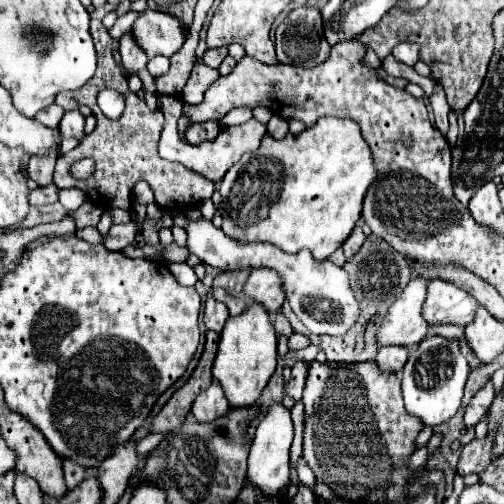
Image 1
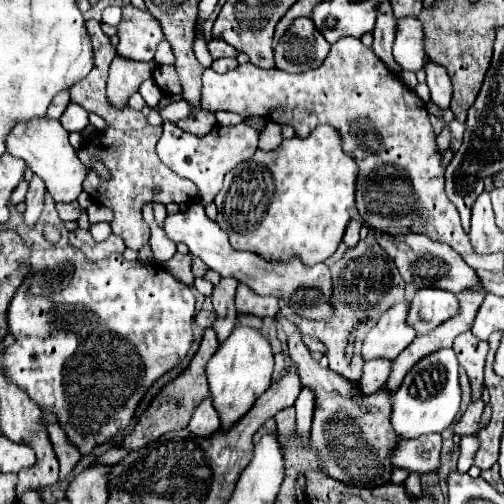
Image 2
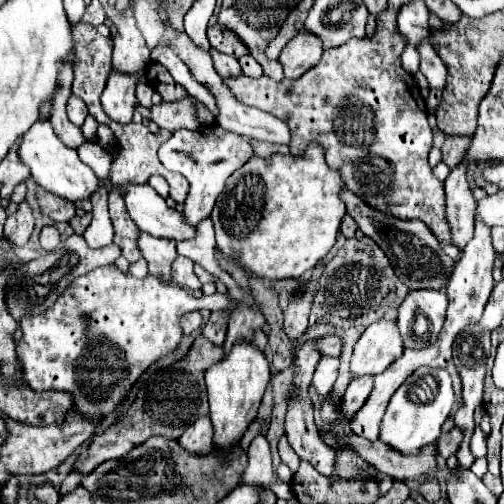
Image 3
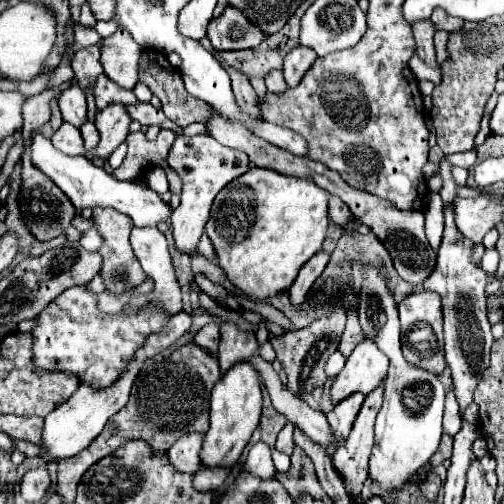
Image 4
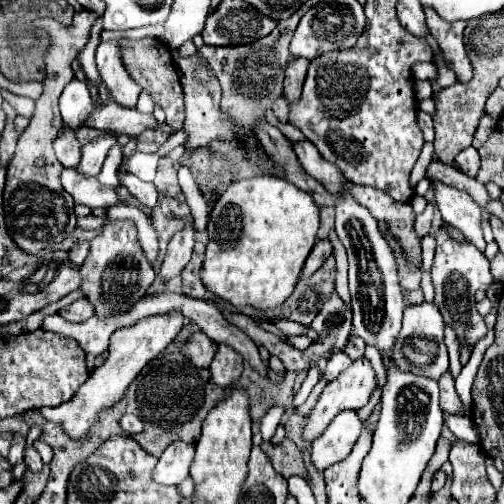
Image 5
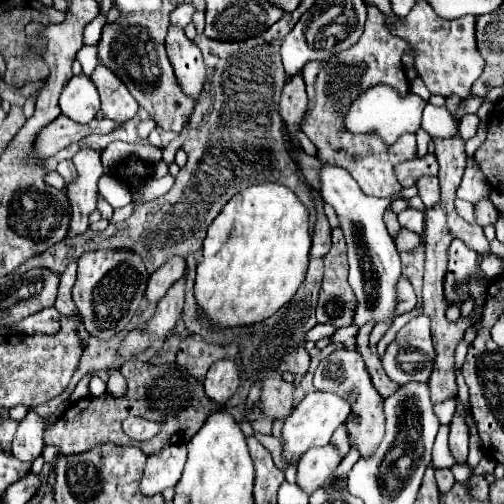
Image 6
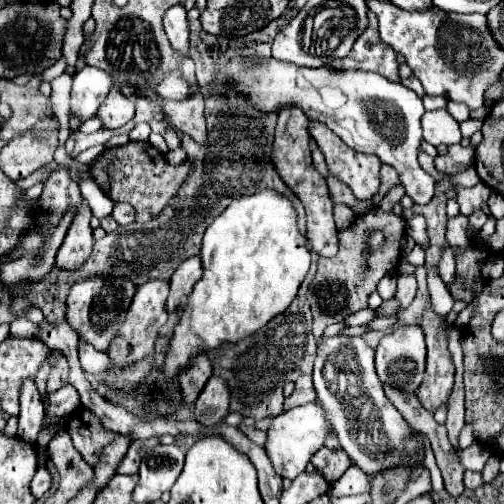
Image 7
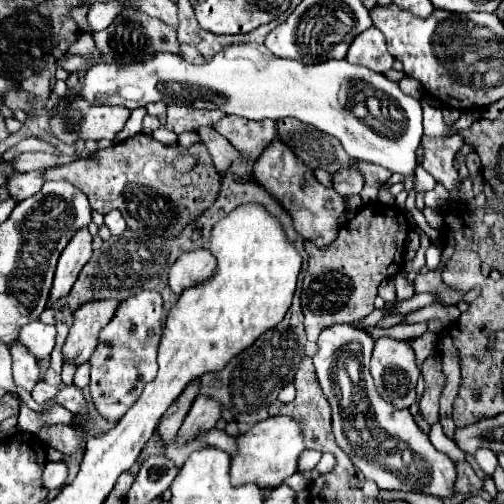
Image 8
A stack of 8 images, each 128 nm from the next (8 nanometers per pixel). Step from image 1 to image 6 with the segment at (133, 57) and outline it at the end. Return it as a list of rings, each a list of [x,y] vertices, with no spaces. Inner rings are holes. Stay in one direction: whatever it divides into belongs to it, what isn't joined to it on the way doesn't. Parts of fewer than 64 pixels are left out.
[[[92,148],[80,150],[74,156],[74,166],[78,168],[78,180],[68,188],[70,200],[70,228],[68,236],[76,236],[88,230],[88,216],[96,210],[98,196],[98,178],[104,174],[100,154]]]

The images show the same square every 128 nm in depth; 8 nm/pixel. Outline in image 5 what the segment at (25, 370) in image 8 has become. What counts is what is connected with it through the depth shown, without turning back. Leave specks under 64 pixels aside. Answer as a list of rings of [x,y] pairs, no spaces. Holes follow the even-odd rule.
[[[24,446],[24,464],[26,464],[32,472],[38,472],[38,470],[42,468],[40,454],[36,452],[34,446]]]

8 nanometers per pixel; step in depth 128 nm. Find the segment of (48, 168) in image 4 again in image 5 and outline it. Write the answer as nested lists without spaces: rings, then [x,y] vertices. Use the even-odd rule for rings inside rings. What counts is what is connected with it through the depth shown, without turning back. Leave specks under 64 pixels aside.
[[[76,170],[62,172],[62,186],[74,198],[76,204],[86,204],[90,208],[100,208],[100,206],[108,208],[118,204],[118,196],[114,188],[102,186],[98,184],[96,178],[86,178]]]

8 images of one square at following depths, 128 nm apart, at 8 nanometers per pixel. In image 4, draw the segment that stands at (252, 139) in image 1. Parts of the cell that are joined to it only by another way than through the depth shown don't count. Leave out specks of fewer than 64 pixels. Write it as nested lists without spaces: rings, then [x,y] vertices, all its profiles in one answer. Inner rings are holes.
[[[182,134],[176,136],[170,154],[168,154],[168,166],[178,172],[182,178],[182,200],[180,206],[172,210],[172,234],[174,234],[174,246],[182,254],[192,254],[196,250],[196,244],[204,232],[204,226],[208,222],[210,206],[216,198],[216,194],[232,180],[242,176],[248,170],[248,156],[244,152],[234,148],[224,148],[220,142],[216,142],[212,136],[192,136],[186,138]]]

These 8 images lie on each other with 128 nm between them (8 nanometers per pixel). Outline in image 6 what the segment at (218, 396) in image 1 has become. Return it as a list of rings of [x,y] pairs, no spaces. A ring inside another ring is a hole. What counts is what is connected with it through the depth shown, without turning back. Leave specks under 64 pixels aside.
[[[170,444],[146,460],[146,470],[140,480],[140,492],[144,496],[162,494],[166,488],[178,484],[186,462],[186,446]]]

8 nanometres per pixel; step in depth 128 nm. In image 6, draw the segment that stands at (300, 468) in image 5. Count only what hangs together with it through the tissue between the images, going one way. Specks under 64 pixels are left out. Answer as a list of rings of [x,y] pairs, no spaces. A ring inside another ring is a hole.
[[[254,434],[256,436],[256,440],[272,454],[272,458],[274,458],[274,462],[276,462],[276,466],[278,468],[286,468],[284,466],[284,460],[282,460],[282,444],[280,444],[280,440],[278,438],[274,438],[274,436],[266,436],[266,434]]]

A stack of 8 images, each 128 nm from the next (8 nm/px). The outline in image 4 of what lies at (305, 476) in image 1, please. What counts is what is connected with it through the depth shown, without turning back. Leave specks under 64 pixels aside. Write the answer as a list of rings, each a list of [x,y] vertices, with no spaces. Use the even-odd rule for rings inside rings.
[[[334,352],[330,358],[328,358],[328,364],[326,364],[326,374],[328,374],[328,380],[332,380],[344,366],[346,358],[340,354],[340,352]]]

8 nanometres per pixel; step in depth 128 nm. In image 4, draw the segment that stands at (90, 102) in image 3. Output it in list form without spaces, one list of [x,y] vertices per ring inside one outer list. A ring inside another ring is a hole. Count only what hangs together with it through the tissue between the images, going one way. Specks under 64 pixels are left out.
[[[88,46],[84,50],[78,50],[74,54],[72,60],[72,70],[78,78],[78,84],[84,92],[88,92],[88,88],[94,88],[94,78],[98,74],[102,74],[102,64],[100,64],[100,48],[98,46]]]

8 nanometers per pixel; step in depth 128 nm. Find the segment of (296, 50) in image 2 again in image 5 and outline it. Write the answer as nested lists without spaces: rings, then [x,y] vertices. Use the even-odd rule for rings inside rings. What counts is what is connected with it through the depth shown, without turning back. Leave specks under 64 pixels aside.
[[[294,58],[288,68],[286,68],[286,78],[284,78],[284,98],[292,104],[300,98],[302,92],[302,84],[306,78],[306,68],[308,68],[308,60],[304,58]]]

